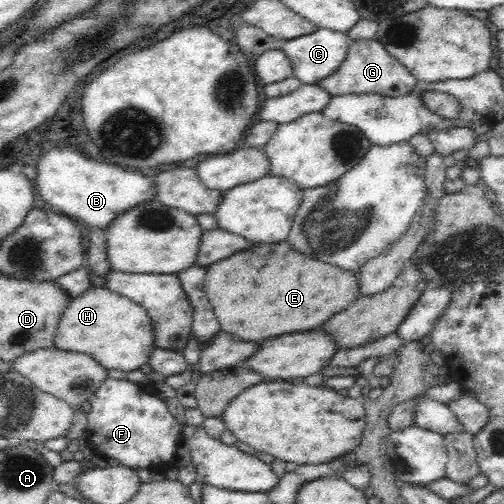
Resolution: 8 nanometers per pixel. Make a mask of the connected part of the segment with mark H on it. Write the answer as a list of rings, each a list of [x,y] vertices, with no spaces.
[[[90,288],[73,297],[61,312],[53,344],[65,351],[90,355],[104,368],[127,373],[148,362],[155,346],[155,328],[146,309],[108,288]]]

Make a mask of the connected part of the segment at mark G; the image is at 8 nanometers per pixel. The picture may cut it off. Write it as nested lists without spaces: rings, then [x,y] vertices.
[[[376,38],[372,40],[354,40],[350,43],[346,58],[330,76],[320,80],[319,84],[331,96],[347,94],[380,94],[382,96],[404,96],[412,92],[417,78],[396,60]]]

